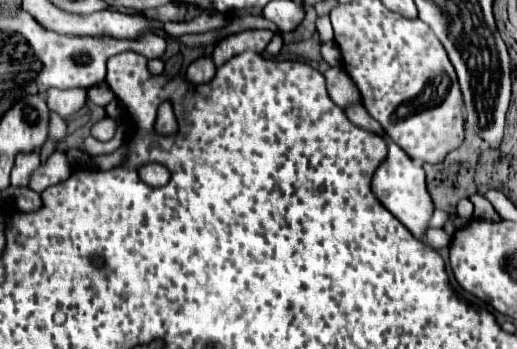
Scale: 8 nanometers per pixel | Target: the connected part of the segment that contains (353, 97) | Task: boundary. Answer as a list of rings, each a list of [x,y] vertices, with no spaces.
[[[332,66],[330,70],[324,72],[324,78],[326,78],[326,88],[328,88],[330,98],[340,108],[346,108],[350,104],[362,102],[358,88],[354,86],[352,78],[342,70],[342,66]]]

